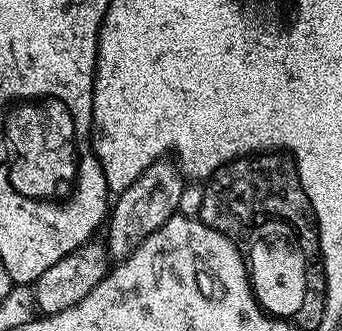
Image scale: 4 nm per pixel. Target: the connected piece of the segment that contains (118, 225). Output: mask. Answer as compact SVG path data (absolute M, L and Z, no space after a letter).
M168 158L153 162L125 192L115 197L106 220L106 244L113 257L129 256L145 238L154 234L154 230L158 230L170 217L177 215L186 180L181 169L173 161L172 164Z

